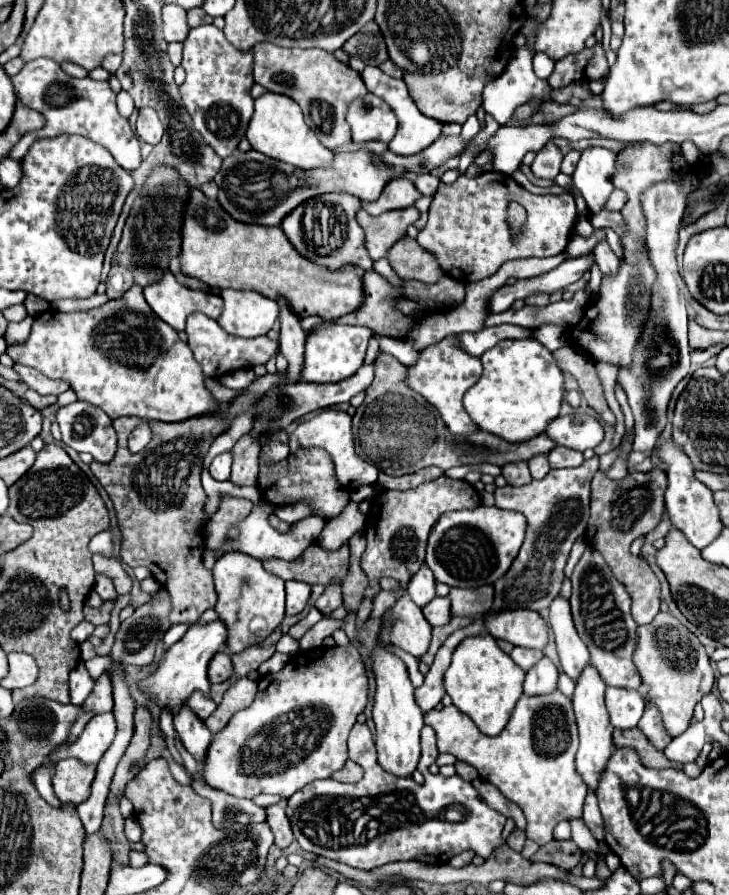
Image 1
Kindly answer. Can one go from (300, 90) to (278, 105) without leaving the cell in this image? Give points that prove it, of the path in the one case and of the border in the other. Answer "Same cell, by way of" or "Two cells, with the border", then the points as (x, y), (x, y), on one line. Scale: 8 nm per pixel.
Two cells, with the border (268, 92), (282, 94), (296, 101), (302, 108), (306, 123), (310, 126), (310, 129), (316, 132), (320, 143), (336, 153)

